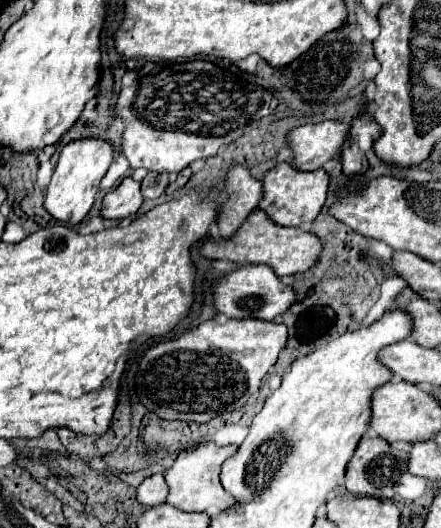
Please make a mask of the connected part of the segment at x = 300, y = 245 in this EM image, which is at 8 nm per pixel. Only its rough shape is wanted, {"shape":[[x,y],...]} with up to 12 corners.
{"shape":[[262,209],[202,255],[266,263],[278,277],[316,265],[320,239],[274,223]]}

